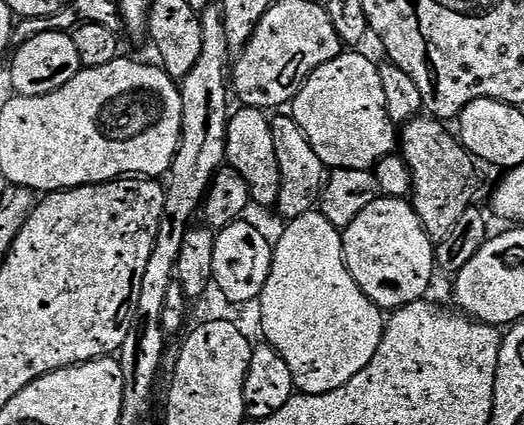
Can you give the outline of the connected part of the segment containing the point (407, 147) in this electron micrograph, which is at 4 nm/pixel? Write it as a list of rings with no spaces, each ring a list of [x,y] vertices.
[[[418,116],[403,127],[400,134],[400,152],[409,165],[413,176],[410,203],[421,220],[422,227],[430,241],[442,242],[449,229],[466,209],[463,203],[471,186],[476,167],[473,155],[470,155],[461,141],[443,127],[441,121],[426,116]]]

